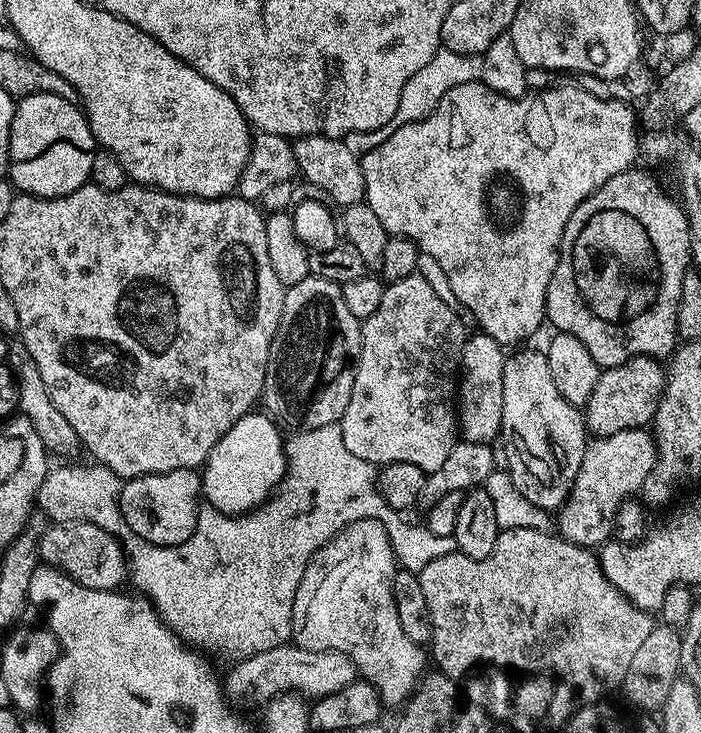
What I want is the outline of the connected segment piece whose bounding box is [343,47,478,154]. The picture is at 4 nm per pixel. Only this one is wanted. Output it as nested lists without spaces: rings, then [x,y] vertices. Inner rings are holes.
[[[441,47],[440,51],[434,54],[434,58],[430,58],[430,62],[426,62],[426,66],[422,66],[422,70],[418,70],[410,78],[410,82],[406,82],[406,86],[402,86],[402,98],[398,102],[398,110],[394,110],[394,118],[390,118],[390,122],[386,126],[369,132],[355,132],[343,137],[343,141],[350,150],[357,154],[366,153],[374,146],[386,142],[386,138],[390,138],[393,128],[401,128],[414,123],[416,120],[427,118],[438,106],[438,102],[442,98],[442,94],[446,94],[446,90],[450,90],[459,84],[473,83],[477,76],[478,64],[473,57],[454,54]]]

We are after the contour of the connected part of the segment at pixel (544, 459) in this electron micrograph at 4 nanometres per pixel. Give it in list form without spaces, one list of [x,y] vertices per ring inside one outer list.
[[[524,346],[507,357],[504,361],[504,369],[502,370],[502,420],[499,435],[504,440],[504,456],[508,459],[506,471],[514,478],[514,486],[518,486],[518,490],[522,490],[522,494],[526,494],[526,498],[530,498],[530,502],[534,502],[534,506],[545,510],[558,510],[564,504],[564,499],[570,494],[570,490],[574,486],[574,478],[578,474],[578,470],[582,466],[582,458],[584,457],[584,449],[588,447],[590,433],[584,423],[584,413],[579,407],[570,402],[566,402],[566,398],[562,398],[562,394],[558,394],[558,386],[554,386],[554,377],[550,375],[550,362],[547,355],[543,351],[535,352],[534,349],[528,348],[532,346]]]

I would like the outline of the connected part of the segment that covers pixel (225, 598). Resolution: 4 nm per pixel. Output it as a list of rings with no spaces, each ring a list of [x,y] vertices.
[[[339,423],[330,426],[318,426],[314,430],[306,430],[305,432],[297,431],[295,434],[287,437],[284,445],[284,455],[288,458],[288,470],[283,480],[280,482],[279,488],[275,489],[274,495],[265,500],[259,508],[252,509],[251,512],[243,516],[227,516],[225,512],[220,512],[211,506],[201,507],[198,518],[196,519],[196,529],[194,534],[190,534],[190,538],[186,538],[186,542],[175,544],[174,546],[158,546],[151,544],[142,539],[138,534],[134,534],[130,530],[130,526],[126,526],[126,518],[122,518],[122,510],[120,509],[120,485],[122,477],[114,470],[110,470],[105,464],[89,463],[89,468],[71,468],[71,463],[64,462],[61,468],[56,466],[49,467],[46,478],[42,478],[42,490],[38,490],[36,495],[36,503],[39,511],[44,511],[49,521],[65,524],[66,522],[74,522],[75,520],[85,520],[94,526],[98,526],[102,530],[106,530],[112,536],[115,536],[124,546],[126,553],[126,564],[130,569],[130,580],[137,584],[139,591],[147,596],[156,608],[156,613],[160,615],[160,619],[164,621],[166,627],[175,636],[179,636],[185,644],[197,649],[203,650],[205,653],[213,654],[217,652],[220,656],[229,656],[229,661],[244,660],[247,656],[254,654],[262,654],[262,650],[274,650],[274,646],[282,646],[289,643],[292,639],[292,611],[294,610],[294,594],[298,594],[298,586],[302,582],[302,574],[306,570],[306,566],[312,561],[312,556],[322,545],[330,542],[330,538],[334,538],[346,526],[350,526],[359,520],[377,520],[382,522],[382,526],[386,526],[388,537],[390,538],[390,546],[395,554],[397,561],[402,565],[403,571],[419,573],[422,566],[426,566],[426,562],[434,562],[434,558],[442,558],[442,554],[446,550],[445,541],[438,534],[430,534],[427,526],[420,528],[416,524],[411,524],[401,513],[395,512],[388,503],[382,498],[378,487],[378,468],[377,465],[366,462],[362,458],[358,458],[355,454],[350,454],[350,450],[346,450],[346,442],[342,442],[342,430]]]

